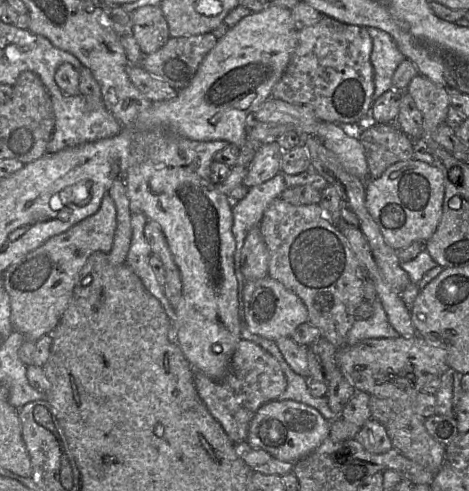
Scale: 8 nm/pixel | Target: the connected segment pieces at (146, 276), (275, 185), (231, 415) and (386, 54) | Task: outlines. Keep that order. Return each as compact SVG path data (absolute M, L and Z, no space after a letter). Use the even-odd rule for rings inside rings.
M132 213L131 242L125 264L137 274L148 292L160 301L168 316L175 317L175 309L172 308L165 297L162 286L156 280L149 265L149 258L152 252L144 235L144 226L147 220L146 216L142 213Z
M313 168L296 175L290 175L281 171L281 173L278 173L277 175L275 175L273 178L269 179L268 181L259 185L250 187L248 190L248 193L246 194L244 198L238 201L233 201L232 233L234 235L235 242L236 242L234 260L235 260L235 273L236 273L236 277L237 277L238 285L239 285L239 306L240 306L241 319L242 319L242 309L243 309L242 292L244 290L244 285L246 280L241 272L240 262L241 262L241 250L248 233L253 227L259 225L266 208L276 198L281 197L281 194L287 187L294 187L299 185L311 185L319 189L320 191L322 191L328 184L329 184L328 181L322 175L320 175L317 171L315 171Z
M244 339L238 343L224 378L213 380L195 372L194 383L208 411L234 443L246 442L250 423L258 409L277 400L287 386L286 376L276 358L256 343Z
M366 27L372 39L370 61L374 70L374 98L393 88L392 78L398 65L405 60L393 38L385 31Z

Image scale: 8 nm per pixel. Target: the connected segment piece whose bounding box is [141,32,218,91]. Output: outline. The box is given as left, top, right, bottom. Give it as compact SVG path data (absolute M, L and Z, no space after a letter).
M212 32L170 37L158 51L145 55L141 66L179 91L190 84L202 61L217 42Z

